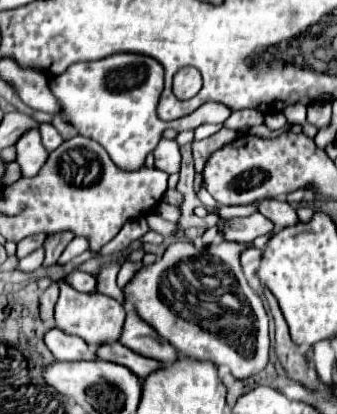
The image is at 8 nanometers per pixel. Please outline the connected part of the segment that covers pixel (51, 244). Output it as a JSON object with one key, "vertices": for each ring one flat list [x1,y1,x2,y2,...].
{"vertices":[[60,232,60,234,52,234,52,236,48,236,46,242,44,242,46,258,44,258,44,264,42,264,42,266,44,266,44,268,54,266,54,264,58,262,60,254,64,252,66,244,68,244,72,238,74,238,74,234,70,234,70,232]]}

